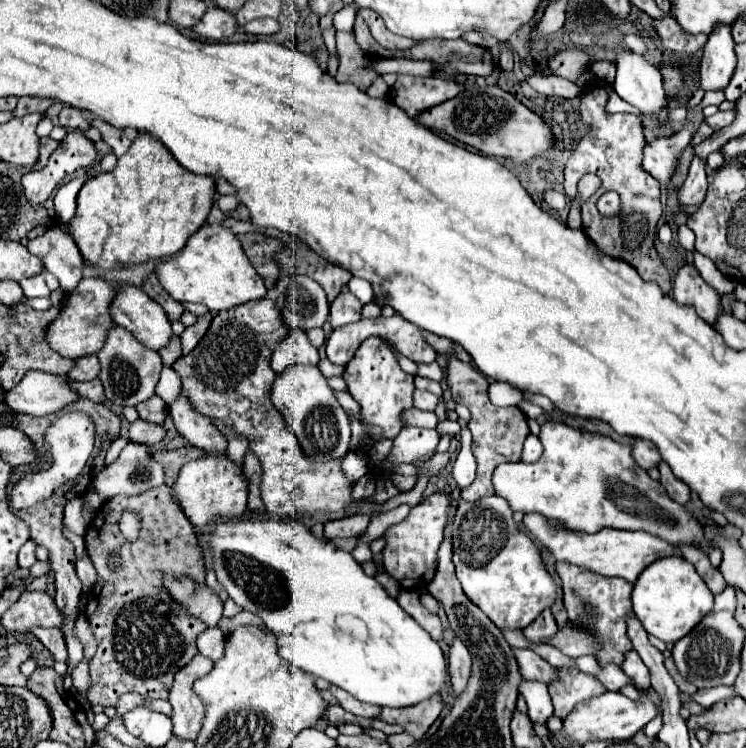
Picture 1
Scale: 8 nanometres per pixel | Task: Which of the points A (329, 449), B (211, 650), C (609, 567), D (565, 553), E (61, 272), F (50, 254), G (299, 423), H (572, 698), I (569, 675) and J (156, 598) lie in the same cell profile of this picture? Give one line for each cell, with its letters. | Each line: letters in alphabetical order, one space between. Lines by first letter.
A G
B
C D
E F
H I
J

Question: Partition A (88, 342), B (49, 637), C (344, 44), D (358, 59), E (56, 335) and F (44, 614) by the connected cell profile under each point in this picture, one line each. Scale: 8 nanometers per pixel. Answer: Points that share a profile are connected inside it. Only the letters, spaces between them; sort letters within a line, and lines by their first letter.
A E
B
C D
F

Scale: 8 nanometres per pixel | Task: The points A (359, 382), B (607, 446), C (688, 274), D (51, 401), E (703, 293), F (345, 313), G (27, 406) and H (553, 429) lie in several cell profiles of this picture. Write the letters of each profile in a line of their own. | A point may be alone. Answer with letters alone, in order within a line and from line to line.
A
B H
C E
D G
F

